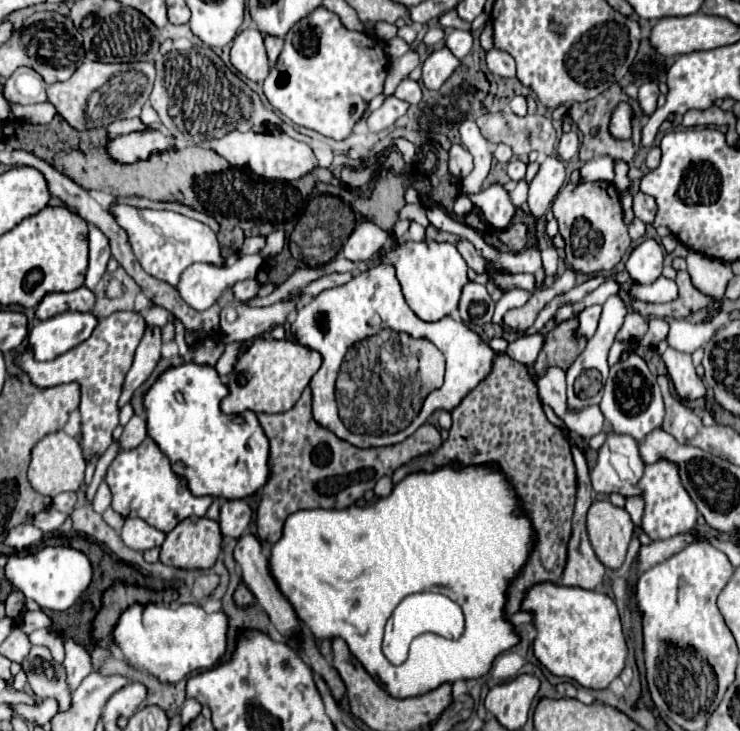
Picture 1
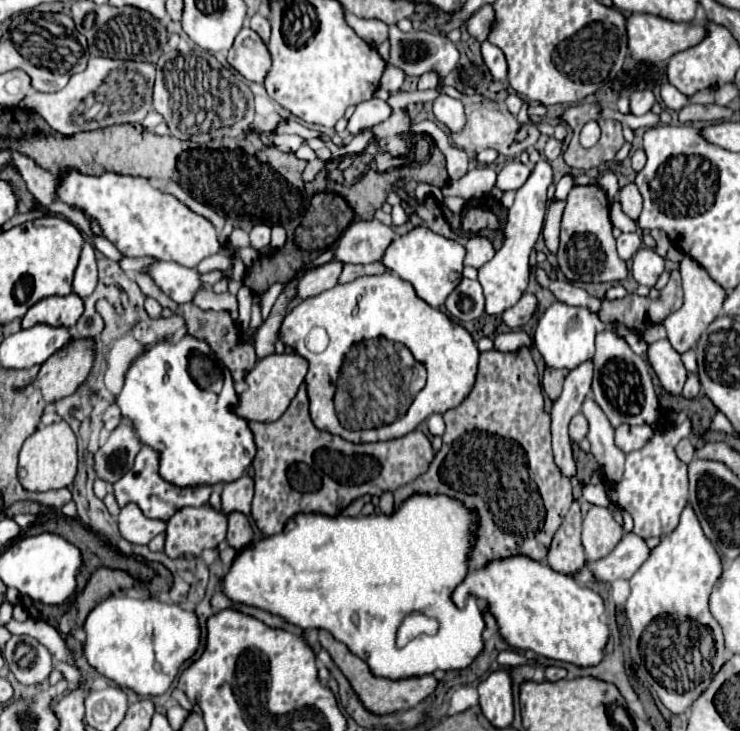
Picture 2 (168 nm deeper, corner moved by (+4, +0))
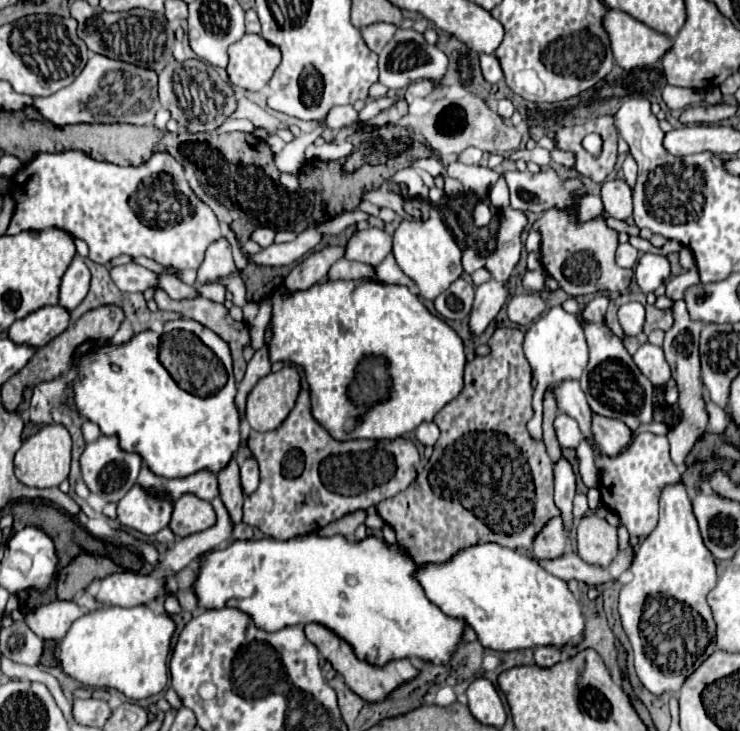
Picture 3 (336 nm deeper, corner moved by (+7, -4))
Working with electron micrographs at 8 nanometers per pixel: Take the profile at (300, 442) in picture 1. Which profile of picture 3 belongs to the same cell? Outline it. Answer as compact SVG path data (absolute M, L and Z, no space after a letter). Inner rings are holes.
M301 390L295 408L279 428L271 432L251 430L247 444L259 464L261 482L259 488L245 498L243 522L275 540L317 532L349 512L367 510L403 492L415 480L419 464L417 446L407 438L383 442L333 440L311 416L307 390Z

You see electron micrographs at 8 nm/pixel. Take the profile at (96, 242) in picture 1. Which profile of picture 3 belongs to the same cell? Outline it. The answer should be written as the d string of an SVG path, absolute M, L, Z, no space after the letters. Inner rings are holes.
M75 258L63 276L59 304L67 310L77 308L89 292L89 280L91 280L89 268L81 258Z

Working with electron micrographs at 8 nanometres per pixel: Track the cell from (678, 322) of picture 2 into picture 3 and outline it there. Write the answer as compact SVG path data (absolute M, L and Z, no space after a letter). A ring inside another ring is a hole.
M677 300L673 304L673 316L675 322L673 326L665 332L665 342L663 342L663 350L665 350L665 360L671 364L673 370L673 378L677 380L679 386L679 406L683 412L683 420L669 430L669 442L671 442L671 458L673 462L683 468L685 466L685 456L689 454L689 450L693 448L693 444L699 440L699 436L705 432L707 428L707 412L705 412L705 402L701 396L701 368L699 368L699 332L703 328L701 320L691 320L691 316L687 316L687 304L685 300Z

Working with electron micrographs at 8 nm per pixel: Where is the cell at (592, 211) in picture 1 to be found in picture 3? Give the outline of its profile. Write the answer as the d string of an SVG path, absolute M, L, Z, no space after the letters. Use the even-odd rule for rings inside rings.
M551 208L551 212L545 212L537 220L537 228L543 236L541 262L545 270L559 282L559 288L569 296L591 292L623 292L629 286L633 272L617 266L617 232L607 228L603 220L579 220L573 210L567 212Z

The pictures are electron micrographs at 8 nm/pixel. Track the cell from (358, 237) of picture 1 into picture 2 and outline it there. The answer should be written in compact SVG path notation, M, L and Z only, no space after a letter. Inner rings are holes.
M370 220L370 222L354 222L350 224L350 228L344 232L340 244L338 244L338 252L334 256L334 260L342 260L344 264L370 264L370 262L378 262L382 260L386 248L390 246L390 242L396 238L394 230L390 226L380 224L378 220Z

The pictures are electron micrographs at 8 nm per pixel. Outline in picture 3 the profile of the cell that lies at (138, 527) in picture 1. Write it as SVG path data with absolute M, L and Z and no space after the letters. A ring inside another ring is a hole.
M133 486L117 502L117 520L125 528L137 530L145 536L155 536L169 524L171 510L171 502L149 496L143 492L143 488Z

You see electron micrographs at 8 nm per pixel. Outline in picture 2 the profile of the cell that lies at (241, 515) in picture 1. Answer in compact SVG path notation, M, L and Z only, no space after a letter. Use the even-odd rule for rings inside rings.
M244 474L242 478L228 482L222 492L222 512L230 514L234 510L248 514L250 512L250 502L254 494L254 480Z

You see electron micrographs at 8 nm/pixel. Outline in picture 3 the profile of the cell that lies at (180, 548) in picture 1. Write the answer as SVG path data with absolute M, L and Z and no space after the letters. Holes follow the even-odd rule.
M183 494L173 504L173 516L169 528L177 538L203 532L211 528L211 524L215 524L215 512L209 502L199 500L193 494Z

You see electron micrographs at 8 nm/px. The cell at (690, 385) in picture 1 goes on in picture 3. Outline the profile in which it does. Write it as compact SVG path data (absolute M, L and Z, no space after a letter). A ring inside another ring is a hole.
M643 344L633 356L635 364L639 370L655 384L655 386L665 386L671 380L671 366L667 364L663 356L663 348L655 344Z

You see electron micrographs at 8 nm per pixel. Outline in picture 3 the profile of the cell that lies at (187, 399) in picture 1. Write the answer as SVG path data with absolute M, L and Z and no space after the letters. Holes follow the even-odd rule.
M187 318L167 322L163 332L167 334L161 336L161 346L159 334L151 330L133 336L121 346L105 344L93 350L93 342L83 344L75 354L81 380L73 382L73 402L85 418L99 424L103 434L117 434L121 448L125 452L137 452L157 476L187 478L199 470L217 474L237 454L241 440L239 410L235 404L237 386L229 346L209 328ZM171 328L191 328L191 332ZM159 358L163 364L159 364ZM217 358L223 360L229 372L227 384L219 388L215 396L191 396L189 392L193 392L195 386L203 386L205 364ZM167 372L187 392L183 392Z

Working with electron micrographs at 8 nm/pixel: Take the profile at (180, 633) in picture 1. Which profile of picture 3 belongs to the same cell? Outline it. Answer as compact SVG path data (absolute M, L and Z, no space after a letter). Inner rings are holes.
M139 604L133 608L105 606L87 612L85 616L73 622L67 636L59 640L57 658L61 662L63 672L85 686L115 688L131 700L145 700L149 696L159 694L167 684L167 654L171 648L171 636L175 634L175 628L177 624L169 614L155 614L147 604Z

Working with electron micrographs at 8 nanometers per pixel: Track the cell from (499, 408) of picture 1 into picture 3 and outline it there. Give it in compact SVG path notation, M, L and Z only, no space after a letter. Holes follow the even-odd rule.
M499 328L495 330L495 334L491 336L489 340L489 346L491 346L491 354L489 356L477 356L475 360L471 360L465 368L465 388L463 392L453 400L449 402L437 416L435 416L435 424L439 426L441 430L441 436L435 444L435 450L433 450L433 456L429 458L427 466L423 468L423 472L415 478L415 482L399 492L397 496L393 498L387 498L383 502L377 504L377 512L379 516L395 530L397 534L397 544L407 550L411 554L411 558L415 562L433 562L433 564L445 564L447 560L451 560L455 554L459 554L461 550L469 548L469 546L475 546L475 544L481 544L481 542L495 542L495 544L501 544L501 546L507 546L507 548L513 548L513 550L531 550L533 548L533 540L535 536L543 530L543 526L547 524L547 520L559 516L559 508L555 506L553 502L553 462L551 458L547 456L547 450L545 450L545 444L543 440L533 440L527 432L527 422L533 418L533 406L531 406L531 398L533 398L533 384L531 384L531 366L527 364L527 358L523 356L523 332L519 328Z

